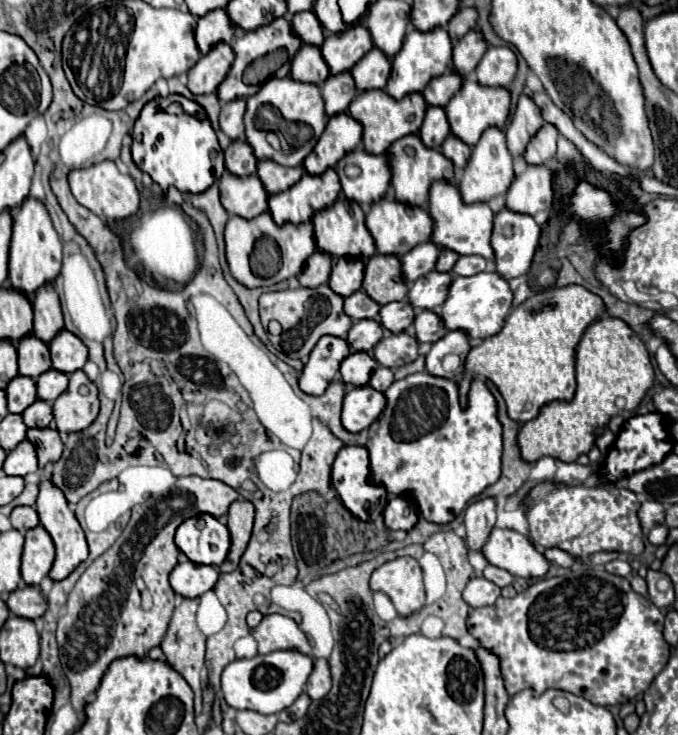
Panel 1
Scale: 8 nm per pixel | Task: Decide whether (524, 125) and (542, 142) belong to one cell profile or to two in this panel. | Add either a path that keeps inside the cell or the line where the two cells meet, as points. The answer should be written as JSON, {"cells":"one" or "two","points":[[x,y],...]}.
{"cells":"two","points":[[527,164],[524,158],[527,145],[530,143],[530,140],[538,133],[538,130],[542,128],[542,126]]}

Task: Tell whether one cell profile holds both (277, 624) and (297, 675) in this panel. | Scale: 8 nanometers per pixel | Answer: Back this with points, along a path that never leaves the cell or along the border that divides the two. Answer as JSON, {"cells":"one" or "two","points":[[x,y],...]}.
{"cells":"two","points":[[258,654],[266,655],[276,650],[296,650],[296,652],[301,652],[313,658]]}

